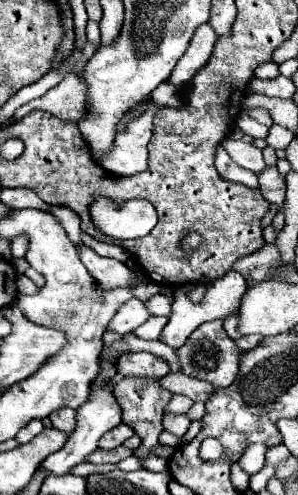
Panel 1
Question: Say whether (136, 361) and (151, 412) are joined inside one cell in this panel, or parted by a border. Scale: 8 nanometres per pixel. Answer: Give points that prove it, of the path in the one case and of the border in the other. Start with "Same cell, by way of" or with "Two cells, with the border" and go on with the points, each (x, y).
Two cells, with the border (119, 377), (150, 378), (151, 380), (156, 380), (157, 382), (160, 382)

